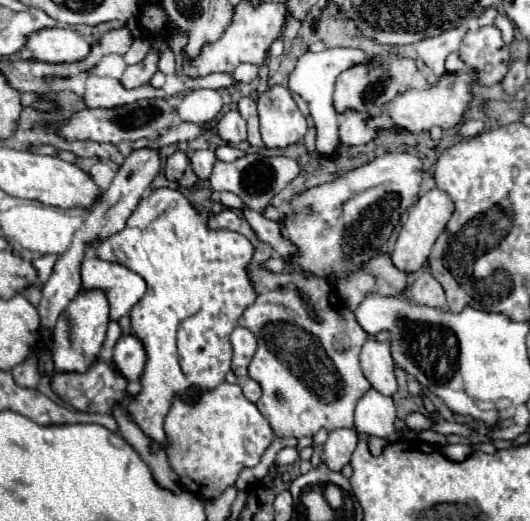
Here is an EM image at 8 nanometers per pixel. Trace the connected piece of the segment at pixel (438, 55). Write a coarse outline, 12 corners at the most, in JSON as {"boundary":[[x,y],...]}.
{"boundary":[[466,29],[444,31],[424,39],[418,55],[436,75],[458,51]]}

